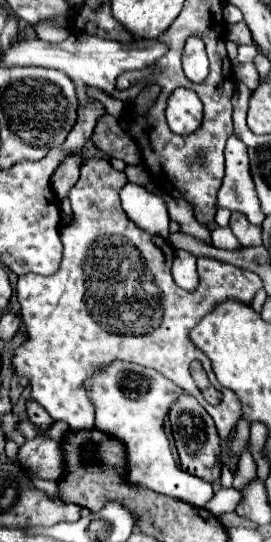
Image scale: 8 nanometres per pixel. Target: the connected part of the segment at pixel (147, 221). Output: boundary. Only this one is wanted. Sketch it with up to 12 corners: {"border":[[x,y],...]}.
{"border":[[127,182],[119,192],[131,222],[167,238],[169,214],[159,194]]}

